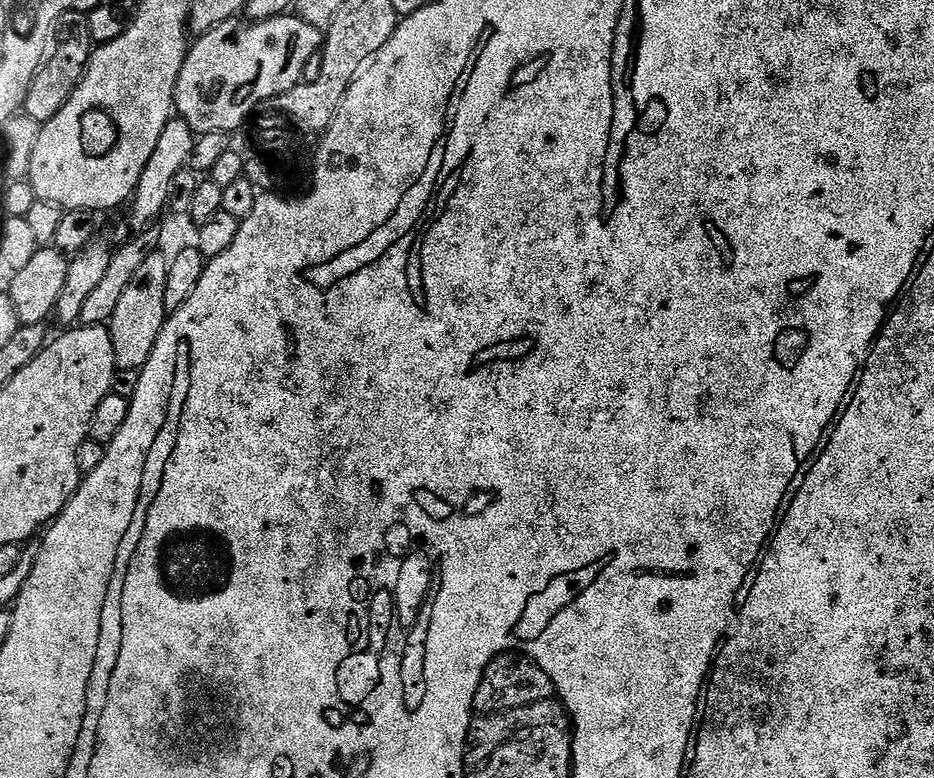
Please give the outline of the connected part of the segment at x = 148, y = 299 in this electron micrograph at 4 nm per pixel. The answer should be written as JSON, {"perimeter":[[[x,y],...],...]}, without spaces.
{"perimeter":[[[157,250],[142,262],[141,268],[134,273],[134,279],[130,281],[130,286],[126,286],[122,299],[118,302],[114,314],[110,321],[110,331],[112,341],[114,342],[114,358],[116,359],[117,369],[135,368],[137,370],[144,367],[144,364],[150,358],[154,346],[158,342],[158,334],[162,334],[164,321],[168,319],[169,313],[166,310],[166,274],[168,273],[169,259]]]}

